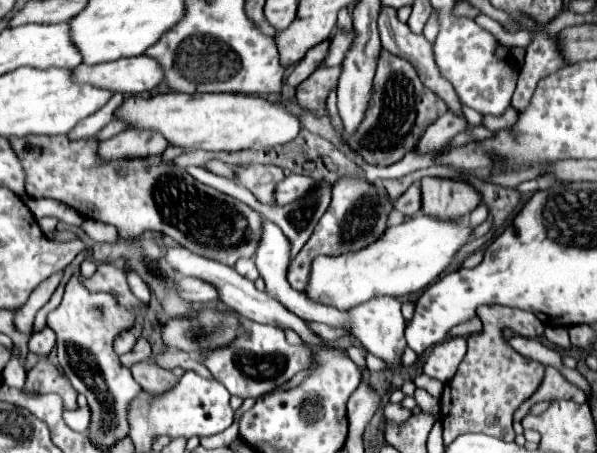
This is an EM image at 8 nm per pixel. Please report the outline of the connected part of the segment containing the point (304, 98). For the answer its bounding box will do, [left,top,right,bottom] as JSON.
[297,66,341,118]

